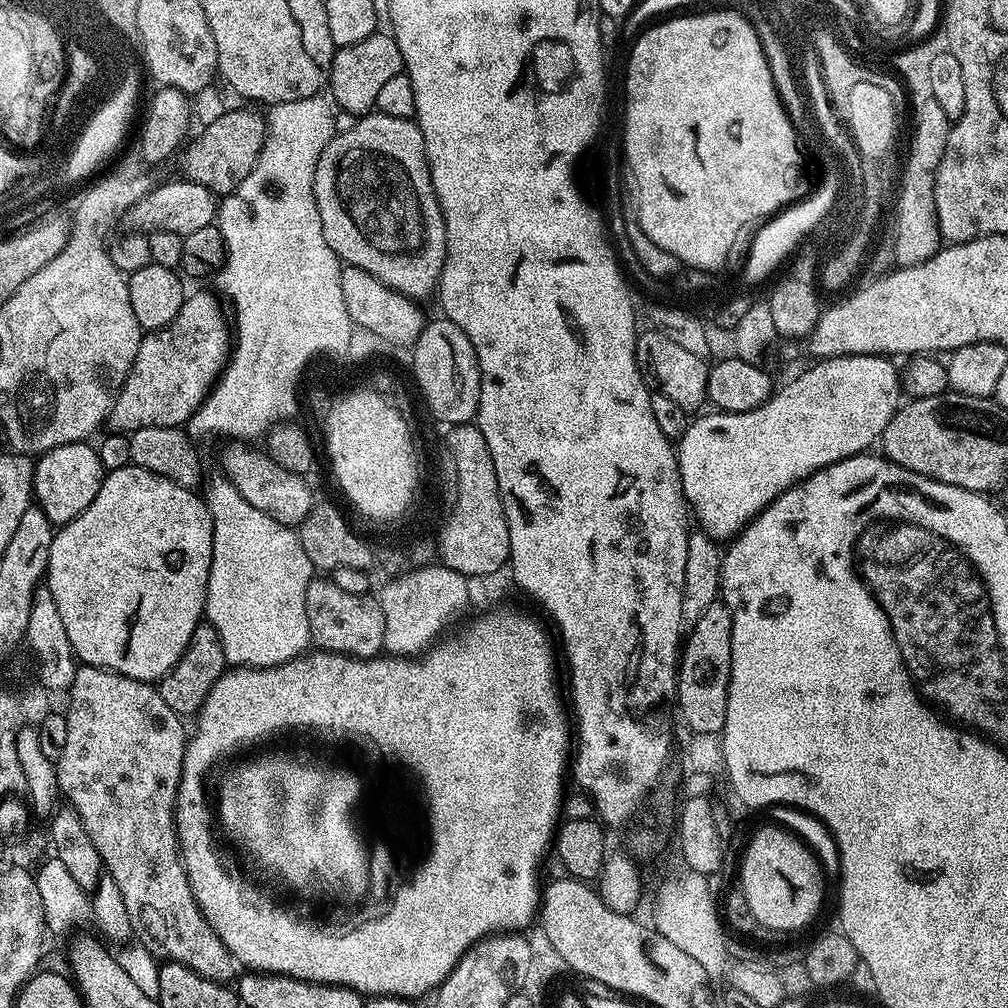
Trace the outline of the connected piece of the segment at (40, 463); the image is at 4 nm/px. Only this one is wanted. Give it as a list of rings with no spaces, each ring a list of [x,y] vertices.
[[[81,442],[58,446],[35,461],[36,469],[32,475],[34,500],[53,526],[63,526],[78,518],[78,514],[82,514],[82,510],[94,502],[94,494],[98,494],[102,486],[106,473],[99,451],[90,445]]]

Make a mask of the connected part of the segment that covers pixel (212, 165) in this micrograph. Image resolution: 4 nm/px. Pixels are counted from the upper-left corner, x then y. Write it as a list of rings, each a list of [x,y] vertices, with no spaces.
[[[244,108],[237,112],[227,110],[216,122],[205,127],[192,145],[187,145],[189,148],[184,156],[183,175],[214,193],[233,192],[247,178],[260,157],[265,131],[266,120],[261,113],[259,116],[258,113],[247,112]]]

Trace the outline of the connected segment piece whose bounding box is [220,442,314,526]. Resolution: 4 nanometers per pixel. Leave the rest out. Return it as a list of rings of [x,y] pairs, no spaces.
[[[236,442],[231,445],[232,449],[221,458],[220,464],[223,475],[227,476],[233,486],[254,506],[254,510],[262,510],[262,514],[270,514],[274,522],[282,522],[289,526],[299,526],[310,514],[314,503],[312,492],[303,475],[298,472],[285,470],[278,466],[267,451],[256,449],[256,446],[249,446],[244,442]]]

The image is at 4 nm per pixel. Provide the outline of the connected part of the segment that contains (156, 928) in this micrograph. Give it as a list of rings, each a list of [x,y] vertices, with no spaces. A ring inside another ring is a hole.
[[[77,667],[76,676],[72,680],[72,687],[67,696],[72,705],[66,708],[66,715],[68,717],[66,722],[66,746],[62,746],[62,754],[59,760],[55,761],[58,786],[62,796],[68,799],[65,801],[76,811],[78,818],[82,820],[82,826],[86,826],[86,834],[90,834],[90,842],[94,842],[94,850],[98,850],[100,855],[103,871],[110,878],[114,878],[115,884],[118,885],[118,890],[122,890],[122,902],[126,902],[126,914],[130,914],[135,931],[139,935],[141,932],[149,940],[147,943],[160,956],[161,954],[164,955],[163,959],[165,961],[173,960],[178,962],[182,966],[186,966],[190,970],[194,970],[211,980],[221,982],[235,981],[238,976],[237,962],[230,954],[230,950],[226,950],[222,938],[218,938],[218,934],[214,934],[210,922],[206,922],[206,918],[190,890],[188,879],[186,878],[186,870],[180,860],[180,843],[176,837],[176,795],[178,794],[178,782],[182,778],[182,758],[184,757],[184,746],[186,743],[185,721],[174,710],[170,710],[170,706],[166,706],[166,702],[162,702],[162,694],[159,687],[142,680],[126,678],[122,674],[110,671],[109,668]]]

